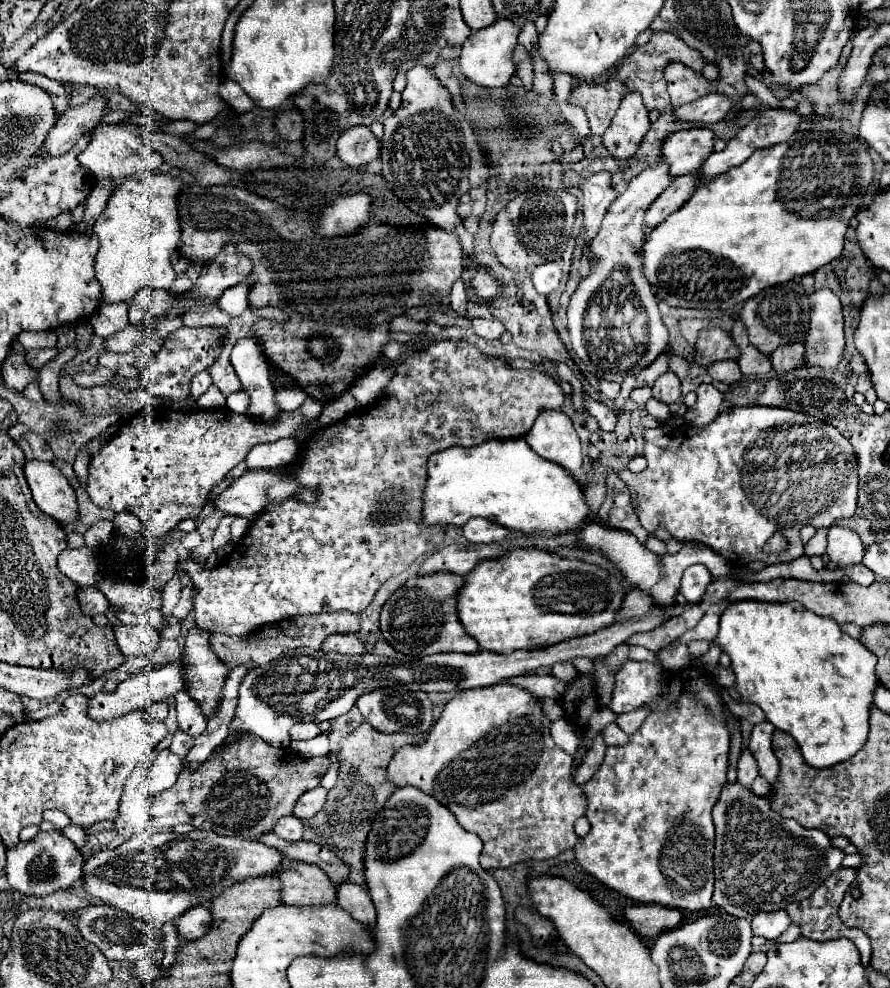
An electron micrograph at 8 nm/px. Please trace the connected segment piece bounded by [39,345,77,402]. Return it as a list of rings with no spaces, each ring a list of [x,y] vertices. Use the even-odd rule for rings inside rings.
[[[74,345],[60,350],[56,359],[43,365],[39,374],[40,390],[43,397],[49,401],[54,402],[59,398],[58,381],[59,375],[63,367],[71,362],[77,355],[77,348]]]

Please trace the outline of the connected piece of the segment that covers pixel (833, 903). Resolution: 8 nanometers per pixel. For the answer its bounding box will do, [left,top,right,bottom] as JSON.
[785,869,871,971]

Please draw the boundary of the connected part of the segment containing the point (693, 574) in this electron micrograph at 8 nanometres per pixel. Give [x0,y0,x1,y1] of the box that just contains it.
[679,565,713,605]

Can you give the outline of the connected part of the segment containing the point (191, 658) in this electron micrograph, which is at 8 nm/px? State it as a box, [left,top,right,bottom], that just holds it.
[183,627,231,719]

